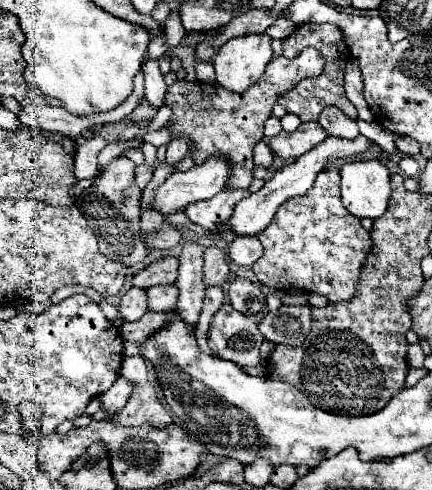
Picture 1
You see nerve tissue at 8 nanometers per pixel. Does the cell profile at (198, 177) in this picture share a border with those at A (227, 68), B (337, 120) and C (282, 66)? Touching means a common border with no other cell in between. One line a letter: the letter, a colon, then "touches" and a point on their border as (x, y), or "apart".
A: apart
B: apart
C: touches (224, 156)

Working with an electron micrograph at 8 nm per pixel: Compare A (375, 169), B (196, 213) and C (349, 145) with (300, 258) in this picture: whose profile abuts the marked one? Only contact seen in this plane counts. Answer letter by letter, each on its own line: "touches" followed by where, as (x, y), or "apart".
A: touches (341, 199)
B: apart
C: touches (291, 197)

